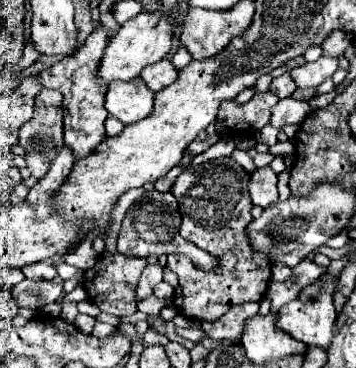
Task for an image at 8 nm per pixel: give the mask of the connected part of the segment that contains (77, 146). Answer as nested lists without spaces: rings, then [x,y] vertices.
[[[99,27],[95,29],[85,45],[77,49],[73,57],[65,57],[59,63],[43,69],[37,73],[39,83],[49,89],[59,89],[63,93],[63,115],[65,115],[65,143],[71,147],[75,153],[75,161],[87,157],[93,149],[93,145],[99,145],[105,139],[105,119],[107,119],[107,109],[105,109],[105,93],[107,85],[97,79],[97,69],[103,59],[105,47],[109,41],[109,29]]]

